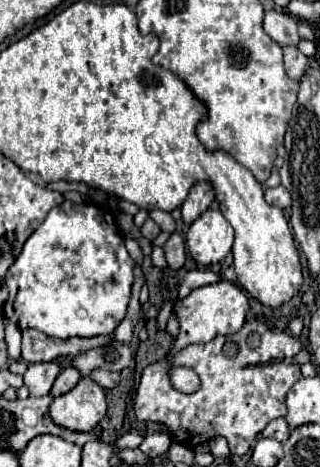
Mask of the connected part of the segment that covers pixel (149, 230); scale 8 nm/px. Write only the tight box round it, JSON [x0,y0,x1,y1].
[141,219,161,241]

